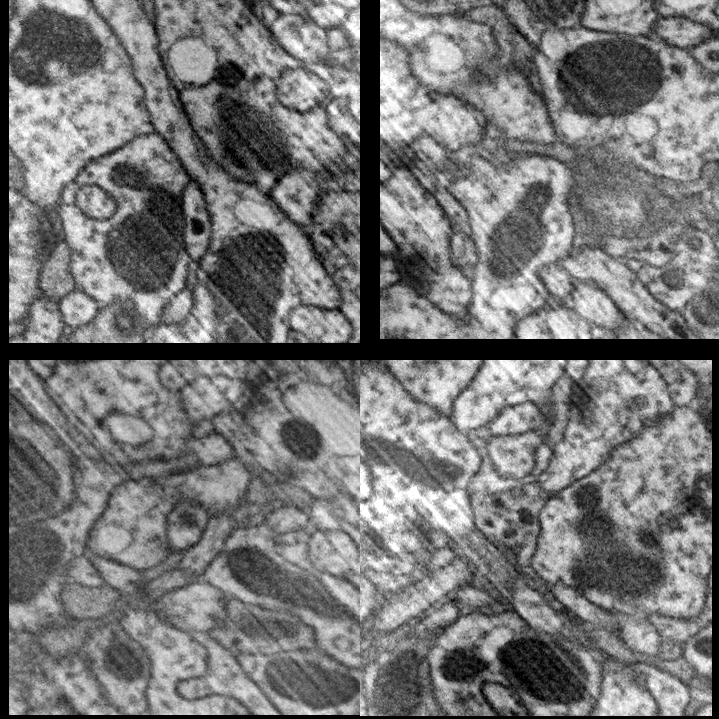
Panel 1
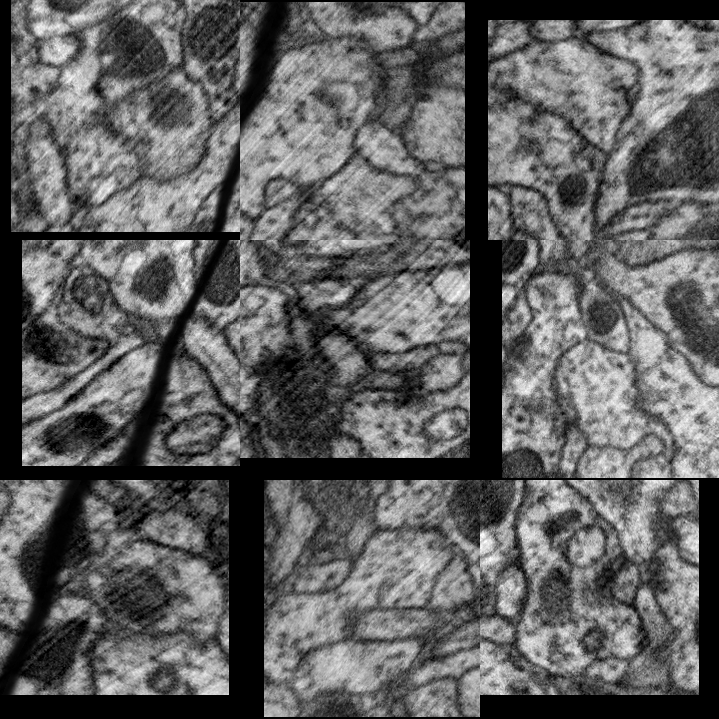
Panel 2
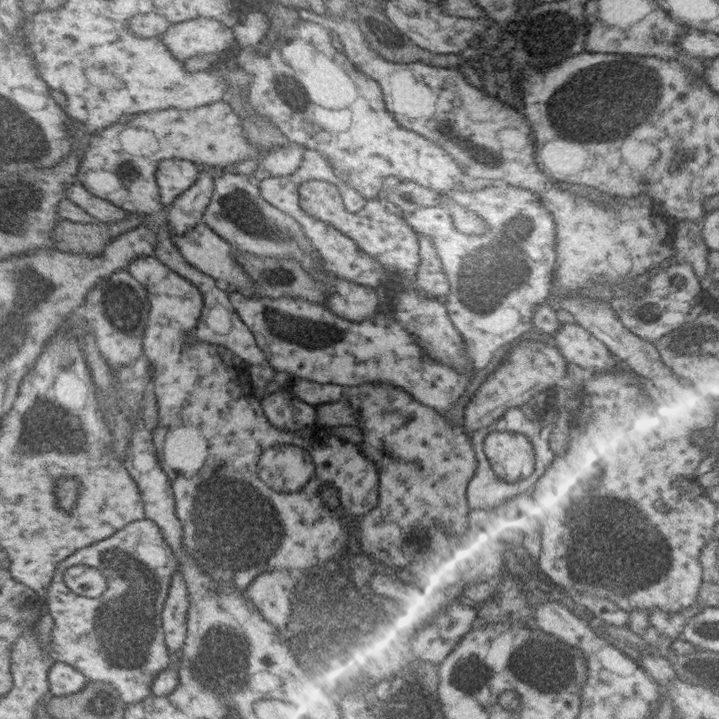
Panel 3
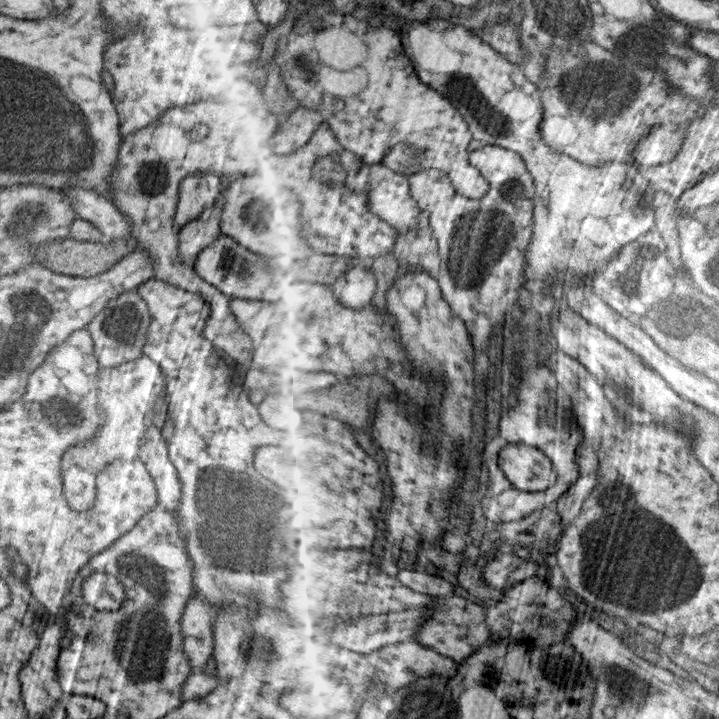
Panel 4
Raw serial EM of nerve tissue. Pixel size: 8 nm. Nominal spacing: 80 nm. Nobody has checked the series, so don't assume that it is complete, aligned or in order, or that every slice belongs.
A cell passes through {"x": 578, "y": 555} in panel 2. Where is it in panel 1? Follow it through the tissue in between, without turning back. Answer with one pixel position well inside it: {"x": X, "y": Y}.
{"x": 97, "y": 203}

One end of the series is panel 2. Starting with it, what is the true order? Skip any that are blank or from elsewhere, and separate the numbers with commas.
2, 4, 3, 1

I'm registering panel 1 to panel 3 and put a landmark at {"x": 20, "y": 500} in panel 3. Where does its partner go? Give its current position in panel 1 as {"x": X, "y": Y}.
{"x": 31, "y": 108}

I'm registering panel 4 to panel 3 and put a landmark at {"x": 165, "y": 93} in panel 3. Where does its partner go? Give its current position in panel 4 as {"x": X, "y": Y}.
{"x": 200, "y": 87}

